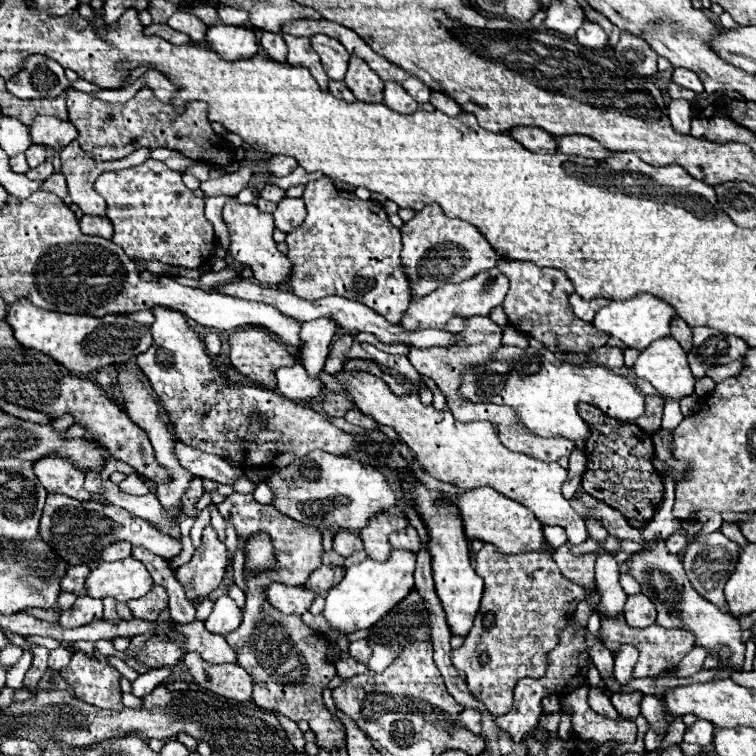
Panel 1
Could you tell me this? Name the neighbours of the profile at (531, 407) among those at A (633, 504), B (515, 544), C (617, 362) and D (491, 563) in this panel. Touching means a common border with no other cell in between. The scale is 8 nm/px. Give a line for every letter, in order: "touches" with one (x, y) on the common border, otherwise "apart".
A: touches (601, 411)
B: apart
C: touches (601, 365)
D: apart

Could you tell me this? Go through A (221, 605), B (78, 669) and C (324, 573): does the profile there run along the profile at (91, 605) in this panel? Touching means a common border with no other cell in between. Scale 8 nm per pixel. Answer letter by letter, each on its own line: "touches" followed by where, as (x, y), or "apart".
A: apart
B: apart
C: apart

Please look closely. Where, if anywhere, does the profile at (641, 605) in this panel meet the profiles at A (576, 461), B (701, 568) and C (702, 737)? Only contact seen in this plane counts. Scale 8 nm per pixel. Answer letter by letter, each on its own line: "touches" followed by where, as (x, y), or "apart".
A: apart
B: apart
C: apart

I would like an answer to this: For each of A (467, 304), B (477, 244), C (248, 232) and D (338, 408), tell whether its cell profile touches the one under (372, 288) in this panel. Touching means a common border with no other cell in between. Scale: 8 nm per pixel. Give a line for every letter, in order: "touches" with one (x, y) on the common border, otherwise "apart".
A: touches (405, 310)
B: touches (403, 266)
C: touches (290, 269)
D: apart

